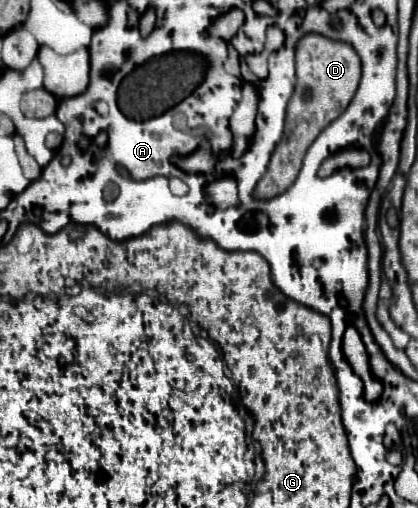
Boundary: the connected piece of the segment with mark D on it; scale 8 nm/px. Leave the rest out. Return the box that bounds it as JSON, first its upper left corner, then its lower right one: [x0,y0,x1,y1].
[254,34,360,200]

